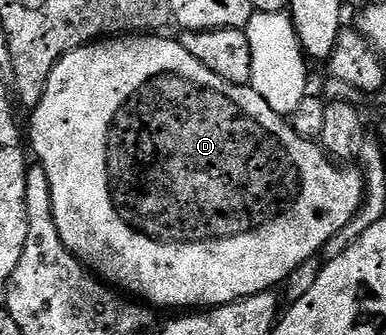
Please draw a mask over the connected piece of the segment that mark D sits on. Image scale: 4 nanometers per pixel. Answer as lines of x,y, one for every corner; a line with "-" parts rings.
109,36
103,40
89,42
88,45
79,46
74,52
70,52
65,58
62,58
59,64
50,72
50,80
46,84
42,100
37,104
36,109
31,111
32,127
26,130
26,138
30,143
31,153
32,150
36,153
35,161
44,169
48,177
48,187
52,190
52,215
58,228
58,236
62,236
62,244
66,244
68,251
75,258
80,259
89,270
99,275
103,281
109,284
115,283
121,291
129,290
129,292
124,292
151,304
153,307
211,308
213,306
225,306
227,302
236,302
239,298
249,298
262,293
264,290
279,287
306,260
317,257
323,251
324,245
339,230
346,228
346,224
350,224
353,216
360,211
361,206
364,205
364,175
359,169
343,170
340,167
343,165
333,161
315,141
298,136
298,132
294,132
291,125
285,121
281,114
274,112
274,108
270,108
270,104
266,104
266,100
262,100
262,96
258,96
258,92
252,89
251,85
230,84
226,80
222,80
222,76
214,76
214,72
210,72
210,68
206,68
206,64
198,64
198,60
194,60
194,56
190,56
190,52
186,52
186,48
182,48
182,44
175,37
160,37
164,36

